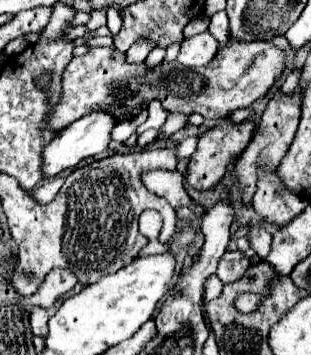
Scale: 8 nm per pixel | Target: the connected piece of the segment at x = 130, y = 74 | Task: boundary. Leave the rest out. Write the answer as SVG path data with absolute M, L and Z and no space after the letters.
M231 40L217 52L217 56L201 68L185 68L181 62L161 62L155 68L147 68L145 62L129 64L125 52L115 48L93 48L87 54L73 58L61 78L61 98L47 114L47 128L61 132L75 120L103 110L115 120L129 120L137 110L149 106L151 100L159 100L165 112L179 112L185 116L201 114L207 120L229 118L231 112L251 106L261 98L269 86L281 76L285 68L283 52L269 42L241 42Z

